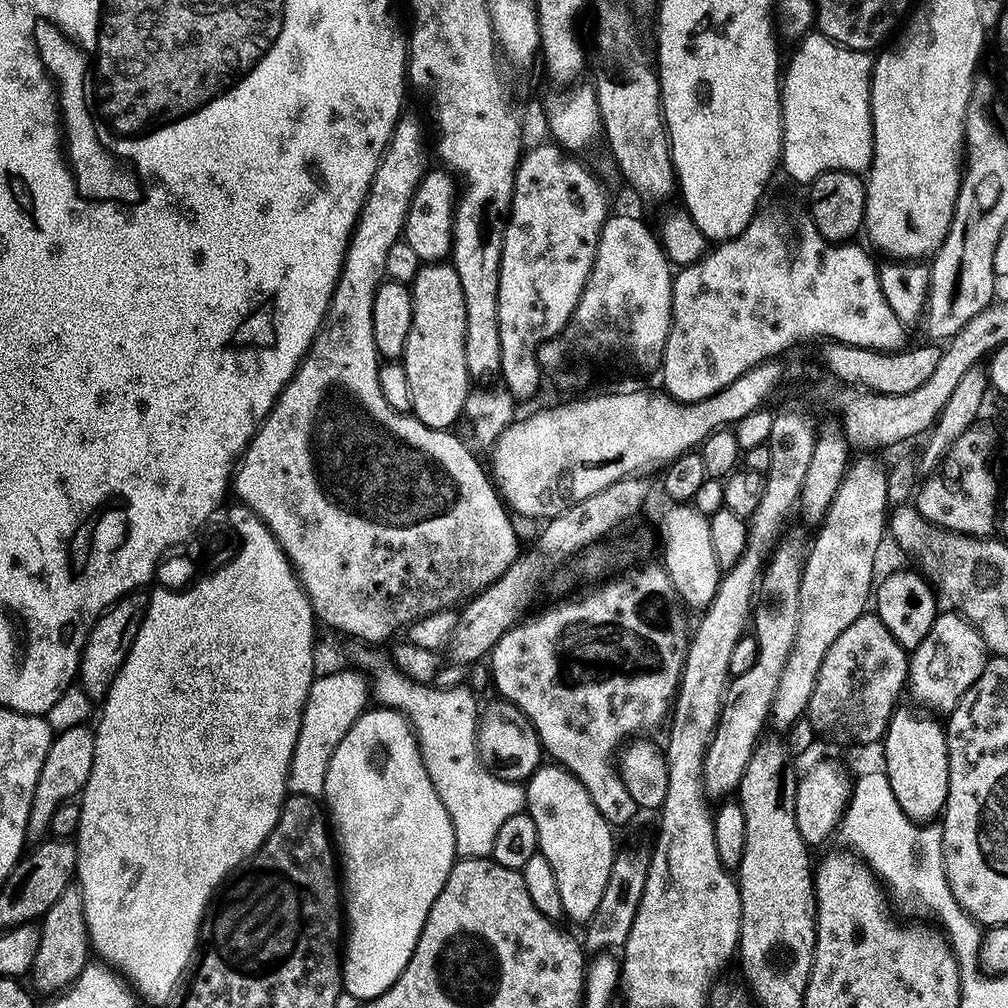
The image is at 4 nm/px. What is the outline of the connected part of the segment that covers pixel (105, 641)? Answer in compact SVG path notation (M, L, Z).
M129 594L117 600L96 619L96 625L90 630L88 640L84 644L78 673L78 684L92 702L103 701L108 695L108 688L120 673L124 659L128 657L134 638L144 621L144 612L147 608L148 602L143 595L140 597L140 594Z

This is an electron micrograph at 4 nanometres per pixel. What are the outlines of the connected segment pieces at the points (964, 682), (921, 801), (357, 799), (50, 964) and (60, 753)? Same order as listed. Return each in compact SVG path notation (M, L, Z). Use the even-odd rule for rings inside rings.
M944 610L939 614L911 653L908 686L918 701L934 708L932 710L937 713L950 714L970 685L979 678L986 663L986 647L977 629L959 613Z
M897 707L889 718L888 730L882 739L884 746L883 771L890 782L890 790L894 790L894 798L898 798L898 806L906 815L917 822L930 822L939 817L948 800L948 737L943 723L935 720L932 714L923 716L912 708Z
M379 706L369 707L350 726L346 738L338 742L334 754L330 758L330 766L326 770L324 783L323 803L326 805L327 815L330 817L330 832L334 837L335 847L338 849L338 864L342 869L342 904L346 909L346 943L342 948L342 971L344 973L343 991L348 992L357 1002L378 998L402 974L406 962L410 962L412 952L416 948L418 938L422 934L422 926L430 914L430 906L434 906L434 898L442 890L446 878L450 874L454 861L457 859L454 826L451 824L450 814L439 800L434 785L428 777L423 758L420 756L420 747L417 744L415 732L403 712L392 708Z
M79 887L67 888L62 894L62 898L58 898L58 902L54 902L54 906L50 906L48 913L39 921L38 927L40 929L38 958L34 958L34 966L30 976L31 979L36 979L36 984L42 991L52 992L48 994L56 994L75 984L82 974L82 970L90 962L90 941L88 939L86 918L84 917L84 899Z
M83 724L53 735L50 750L46 750L46 762L42 762L42 770L38 774L32 809L28 815L27 839L29 841L44 840L49 835L48 827L56 816L56 807L66 803L71 796L76 798L83 793L84 783L90 778L90 770L94 766L95 737L95 731Z

